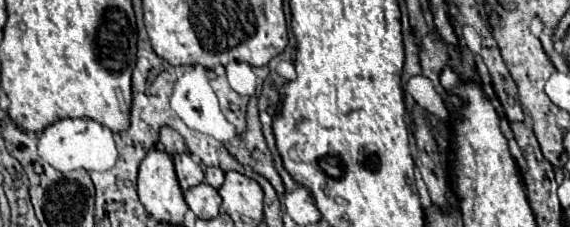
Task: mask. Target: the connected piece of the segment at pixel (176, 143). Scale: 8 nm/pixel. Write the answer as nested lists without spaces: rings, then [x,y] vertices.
[[[163,127],[163,129],[161,129],[161,139],[159,139],[159,141],[161,141],[163,149],[165,149],[169,155],[177,155],[179,151],[187,151],[183,137],[181,137],[177,131],[173,131],[171,127]]]

